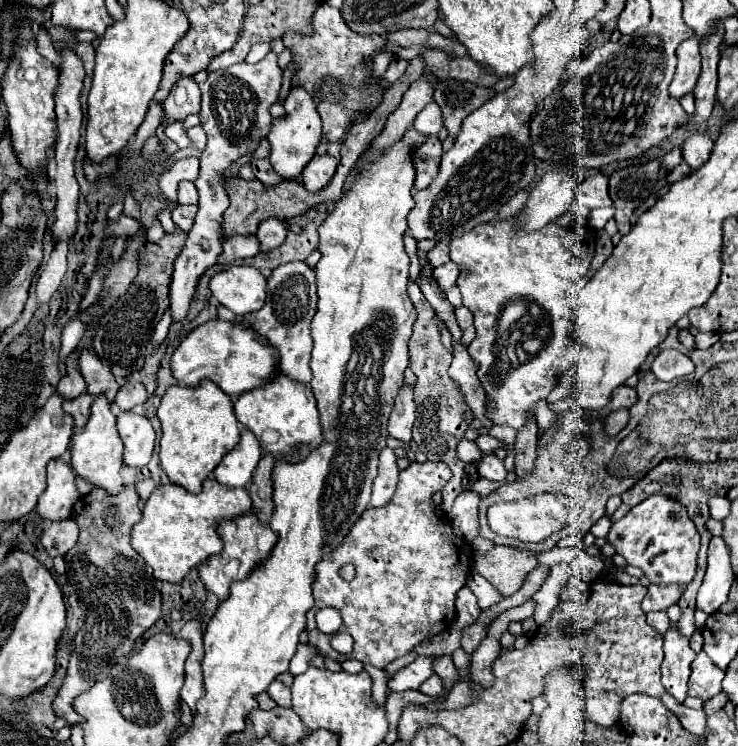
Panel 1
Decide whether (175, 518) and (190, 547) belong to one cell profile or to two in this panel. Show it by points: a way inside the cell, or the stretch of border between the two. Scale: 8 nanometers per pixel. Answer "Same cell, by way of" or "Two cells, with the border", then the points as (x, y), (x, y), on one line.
Same cell, by way of (185, 548)

